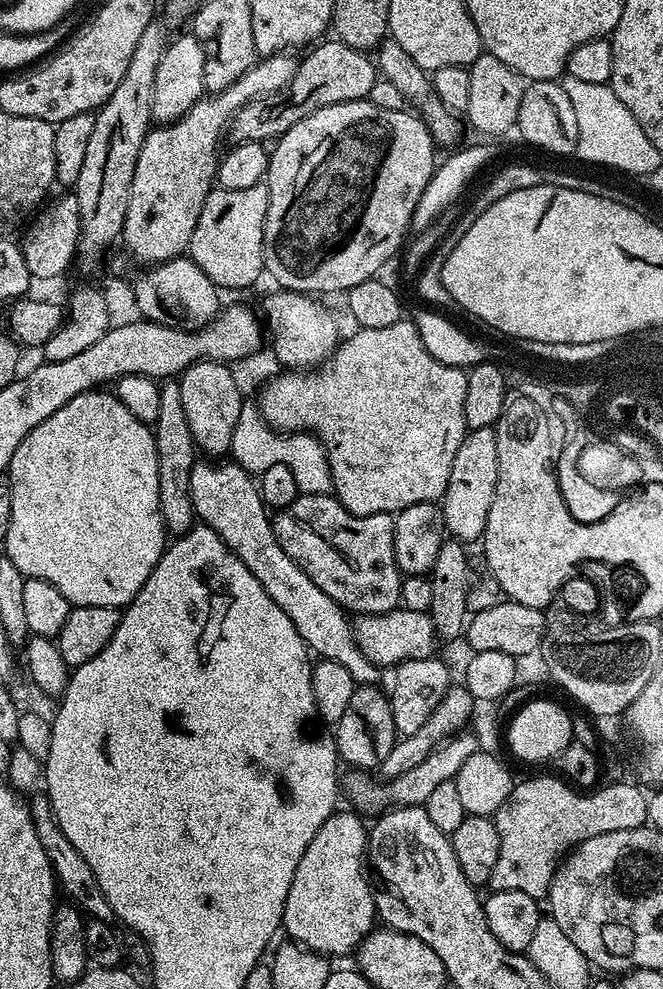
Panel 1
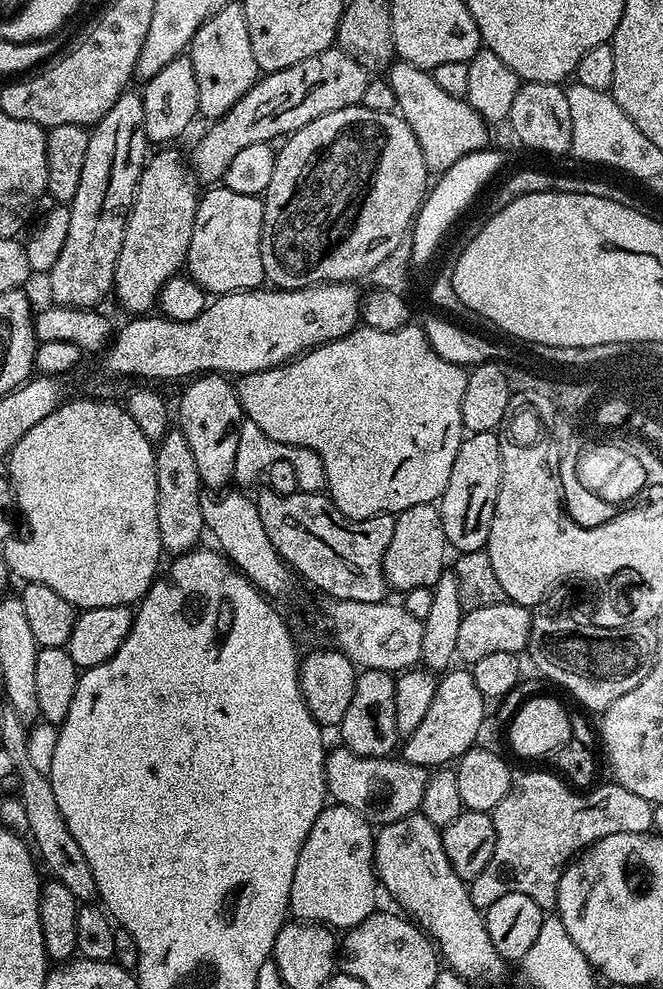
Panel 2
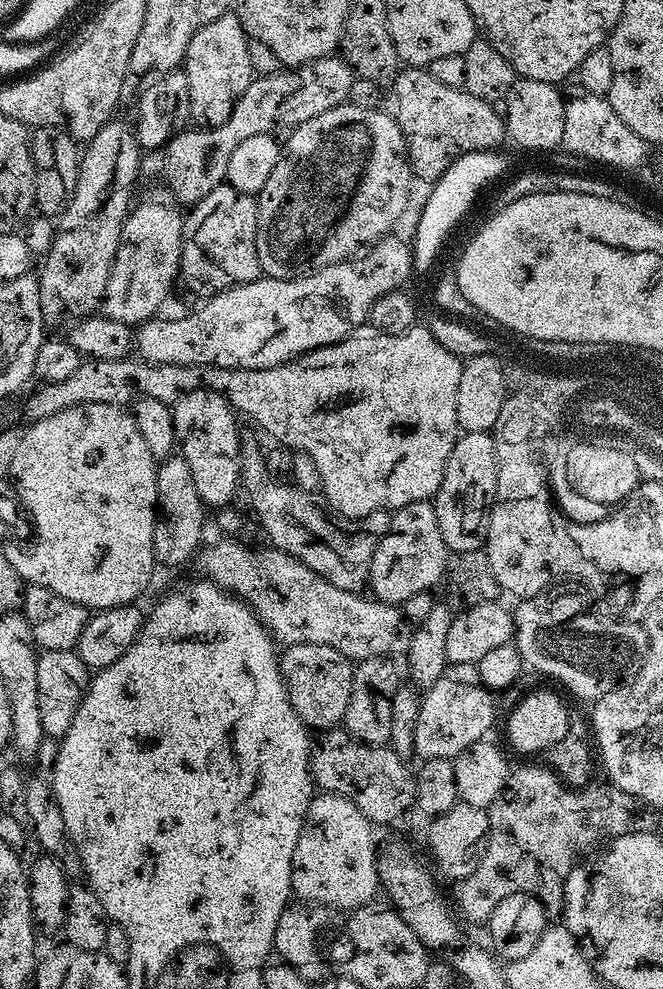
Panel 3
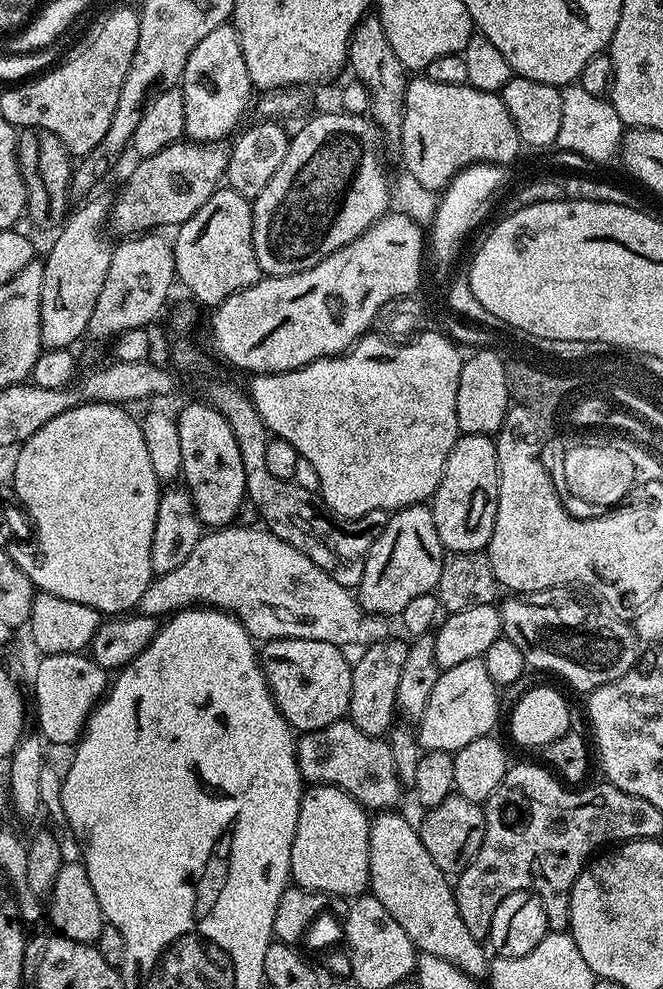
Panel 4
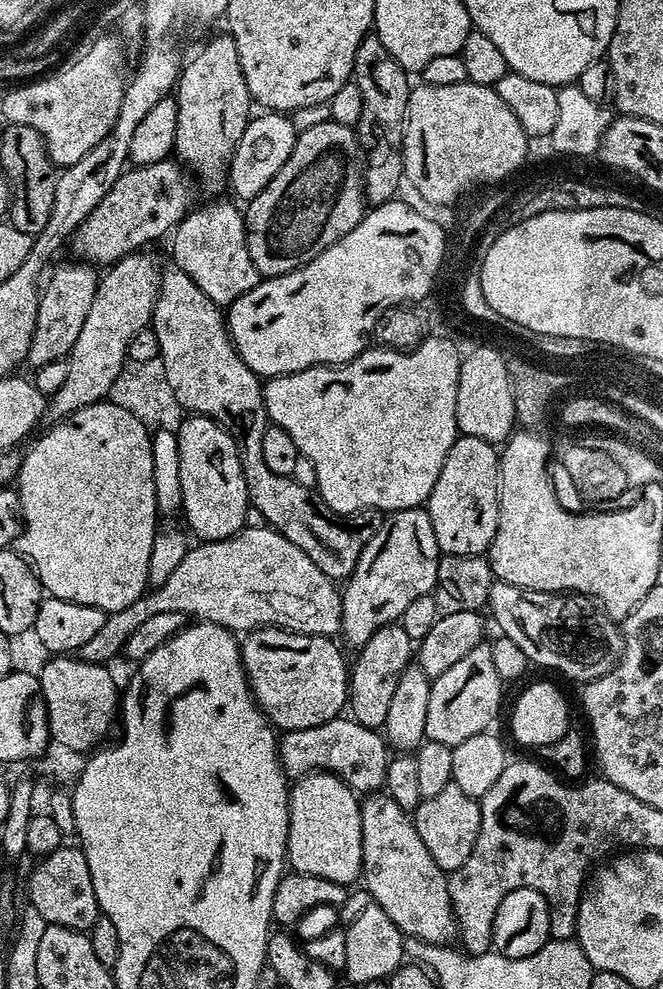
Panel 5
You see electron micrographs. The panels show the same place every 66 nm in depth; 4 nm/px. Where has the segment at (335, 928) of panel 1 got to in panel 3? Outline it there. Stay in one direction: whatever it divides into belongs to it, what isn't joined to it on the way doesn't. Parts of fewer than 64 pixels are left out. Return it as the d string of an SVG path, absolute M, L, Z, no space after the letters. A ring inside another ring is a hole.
M320 792L313 795L302 830L298 834L298 846L294 846L292 859L292 890L295 899L309 904L324 904L330 910L345 908L351 910L371 904L377 899L380 888L380 875L376 869L378 843L372 837L374 825L368 821L366 814L337 792Z

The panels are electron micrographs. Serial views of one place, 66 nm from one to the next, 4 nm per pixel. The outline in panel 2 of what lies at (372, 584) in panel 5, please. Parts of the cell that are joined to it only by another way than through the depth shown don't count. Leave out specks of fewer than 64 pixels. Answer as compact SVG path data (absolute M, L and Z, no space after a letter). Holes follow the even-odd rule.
M419 503L397 513L395 517L394 535L387 546L383 562L389 587L395 591L398 589L398 592L432 587L445 571L444 558L448 551L439 507L433 503Z

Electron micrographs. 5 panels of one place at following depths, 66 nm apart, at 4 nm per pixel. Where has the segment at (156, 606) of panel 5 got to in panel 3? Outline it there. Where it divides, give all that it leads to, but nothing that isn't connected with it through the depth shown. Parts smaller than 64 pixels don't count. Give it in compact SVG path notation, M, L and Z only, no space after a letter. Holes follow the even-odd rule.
M220 538L217 544L205 547L199 553L201 577L213 580L216 585L240 597L245 604L251 606L257 618L264 627L272 633L277 641L290 644L325 644L348 660L359 662L387 656L389 658L403 657L408 651L408 643L412 637L413 625L404 619L403 611L397 605L384 604L375 598L359 592L347 592L314 574L310 566L298 562L290 554L280 552L271 546L264 546L261 552L255 552L244 544L239 544L236 538Z

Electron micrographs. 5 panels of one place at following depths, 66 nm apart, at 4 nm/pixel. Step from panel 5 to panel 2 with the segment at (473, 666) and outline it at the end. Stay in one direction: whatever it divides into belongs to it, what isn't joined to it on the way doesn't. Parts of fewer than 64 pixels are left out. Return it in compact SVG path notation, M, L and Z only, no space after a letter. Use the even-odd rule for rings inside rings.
M445 671L437 679L434 698L430 701L430 710L426 710L426 718L422 718L418 730L414 730L414 734L403 741L402 759L414 766L435 770L451 765L477 743L476 735L484 724L484 695L475 685L471 671L452 671Z

